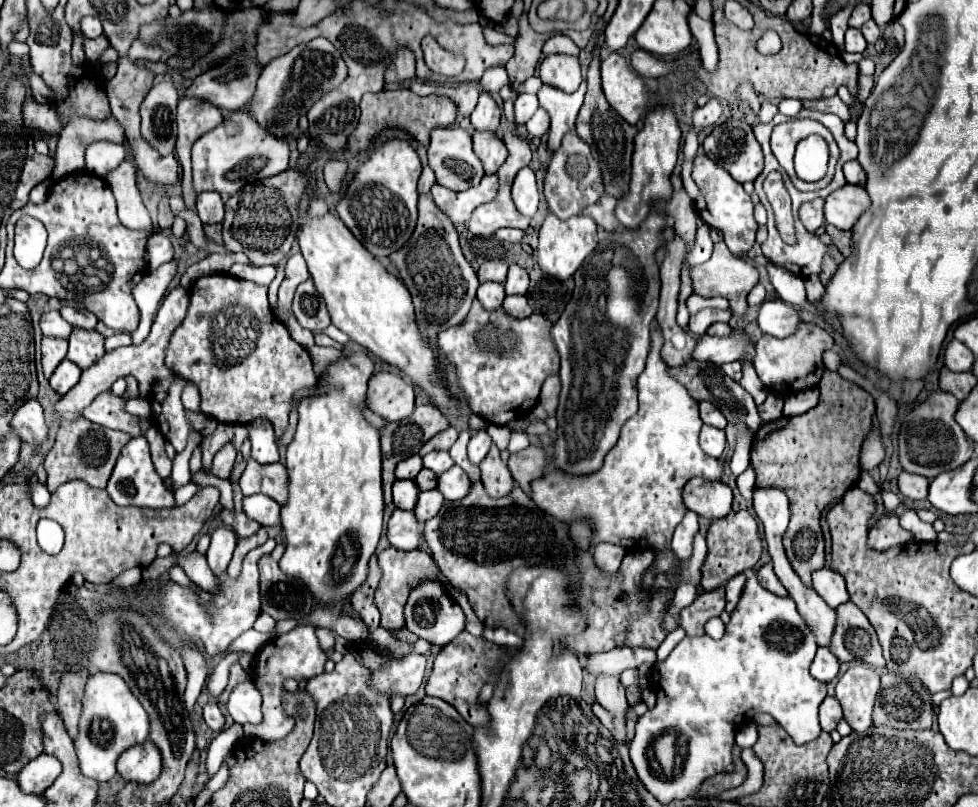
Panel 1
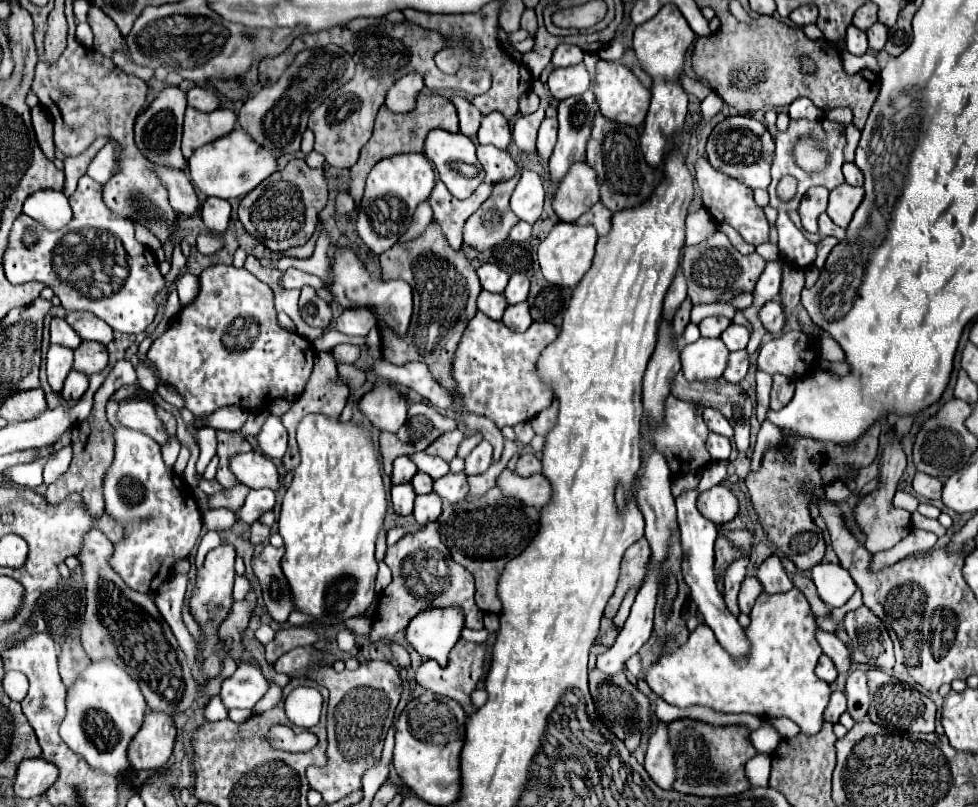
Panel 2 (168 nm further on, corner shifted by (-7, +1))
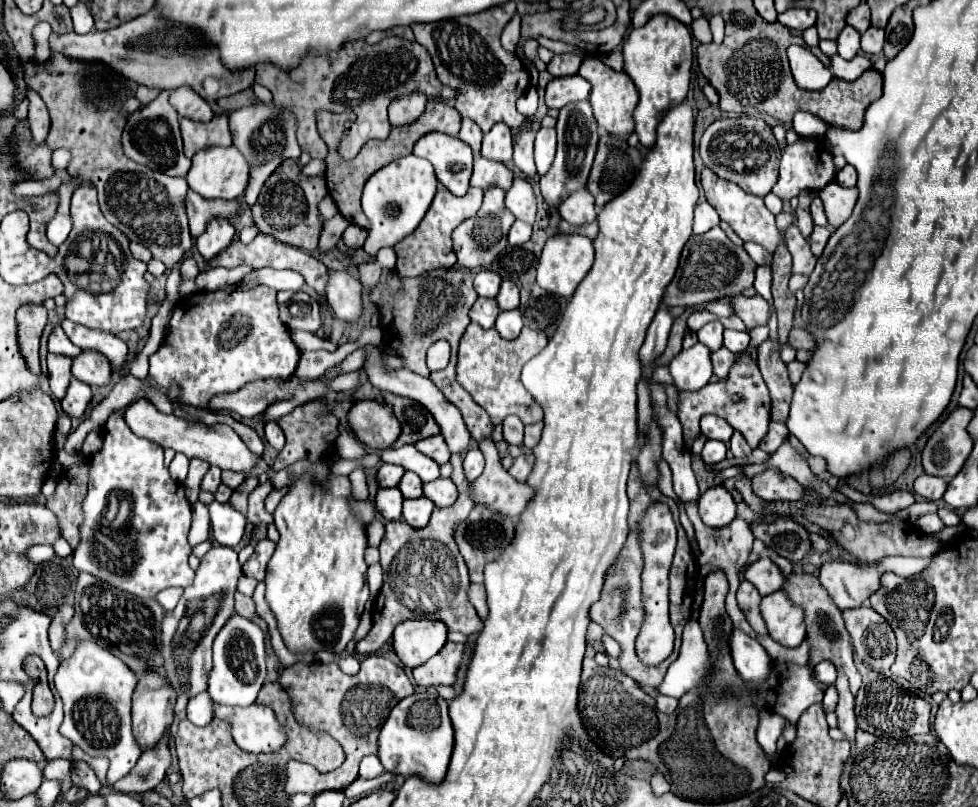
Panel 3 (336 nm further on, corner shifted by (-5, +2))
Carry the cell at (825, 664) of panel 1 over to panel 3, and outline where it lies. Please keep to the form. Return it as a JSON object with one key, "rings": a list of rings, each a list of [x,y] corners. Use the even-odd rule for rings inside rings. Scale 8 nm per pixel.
{"rings":[[[827,660],[819,662],[813,670],[815,670],[815,678],[819,682],[823,682],[823,684],[833,684],[837,680],[837,668],[831,662],[827,662]]]}

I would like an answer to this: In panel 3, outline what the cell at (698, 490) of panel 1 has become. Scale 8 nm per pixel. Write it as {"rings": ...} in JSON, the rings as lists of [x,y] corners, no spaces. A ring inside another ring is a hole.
{"rings":[[[723,486],[709,488],[699,498],[699,516],[701,520],[711,528],[723,528],[733,522],[737,514],[737,506],[733,502],[733,496]]]}

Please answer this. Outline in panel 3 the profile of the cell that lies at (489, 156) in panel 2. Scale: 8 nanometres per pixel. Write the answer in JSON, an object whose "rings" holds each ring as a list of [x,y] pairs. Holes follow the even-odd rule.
{"rings":[[[487,158],[475,160],[471,186],[477,186],[481,190],[487,190],[491,186],[509,190],[511,184],[513,184],[513,172],[505,164],[495,164],[493,160],[487,160]]]}

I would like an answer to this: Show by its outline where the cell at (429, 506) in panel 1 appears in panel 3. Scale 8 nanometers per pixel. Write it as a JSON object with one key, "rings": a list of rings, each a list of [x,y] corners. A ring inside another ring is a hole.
{"rings":[[[425,496],[415,498],[415,500],[403,500],[403,514],[401,520],[407,522],[413,528],[423,528],[433,512],[433,504],[431,500],[427,500]]]}

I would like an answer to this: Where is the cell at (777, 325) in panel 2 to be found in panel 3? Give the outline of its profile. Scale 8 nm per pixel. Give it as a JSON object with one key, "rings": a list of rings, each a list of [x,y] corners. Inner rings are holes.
{"rings":[[[741,294],[741,296],[733,296],[729,304],[733,308],[733,314],[737,314],[745,322],[747,330],[767,324],[769,320],[769,304],[761,296],[747,298]]]}

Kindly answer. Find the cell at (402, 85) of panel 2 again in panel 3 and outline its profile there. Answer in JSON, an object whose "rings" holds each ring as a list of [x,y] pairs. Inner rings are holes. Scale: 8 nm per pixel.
{"rings":[[[413,92],[411,96],[393,100],[388,107],[388,119],[392,127],[413,124],[425,112],[427,96]]]}

